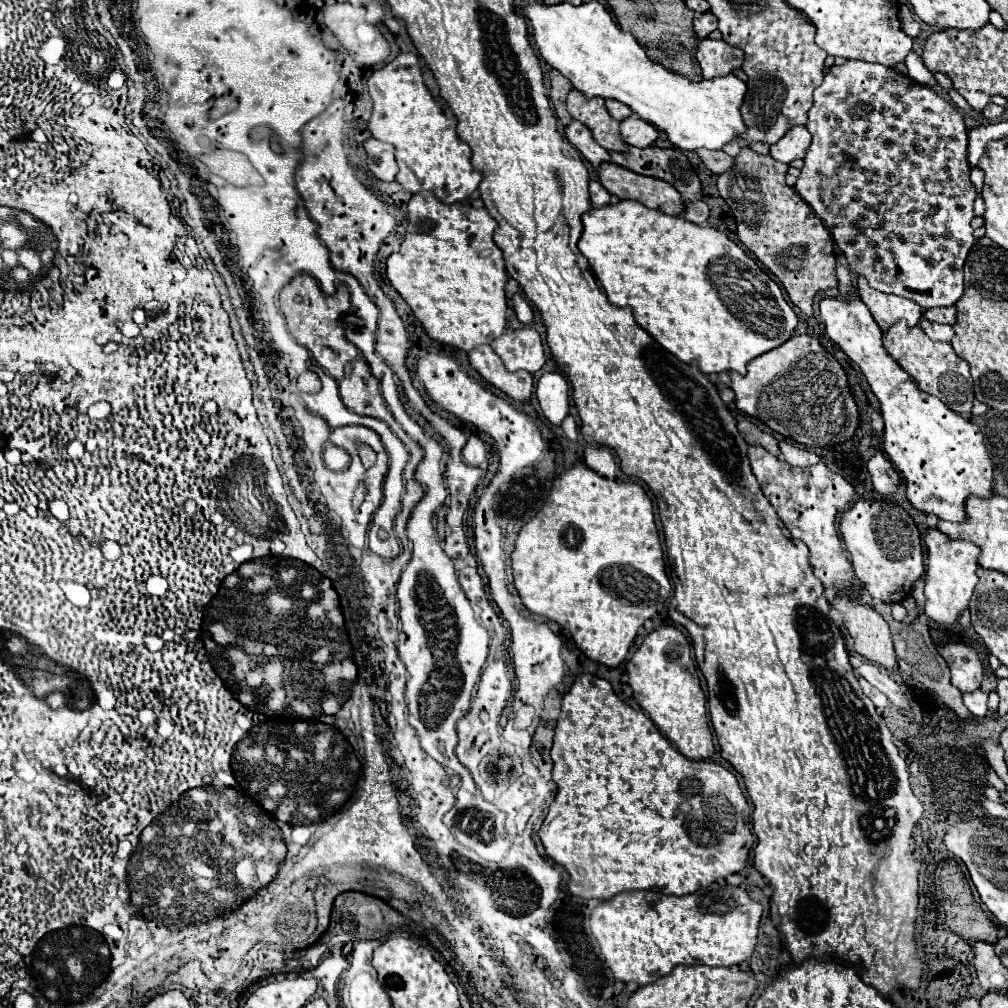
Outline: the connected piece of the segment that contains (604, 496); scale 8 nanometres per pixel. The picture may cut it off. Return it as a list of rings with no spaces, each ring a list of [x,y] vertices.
[[[576,464],[574,468],[570,468],[568,472],[564,472],[562,476],[558,476],[552,484],[552,490],[544,502],[544,506],[538,510],[538,514],[528,522],[524,524],[524,528],[520,530],[518,534],[518,540],[516,540],[516,548],[512,552],[512,576],[514,576],[514,586],[522,598],[522,604],[538,614],[538,616],[544,616],[548,620],[554,620],[558,622],[562,628],[566,628],[576,646],[594,662],[600,662],[600,664],[606,664],[610,668],[622,664],[628,656],[628,648],[632,644],[632,640],[636,638],[640,626],[652,618],[654,614],[658,614],[660,606],[664,606],[668,602],[668,598],[672,596],[672,584],[666,576],[666,568],[664,568],[664,552],[662,552],[662,546],[660,546],[660,536],[658,536],[658,528],[656,528],[656,522],[654,522],[654,508],[652,508],[652,500],[648,498],[648,494],[644,492],[644,488],[640,484],[634,484],[634,482],[616,482],[616,480],[608,480],[608,478],[602,478],[598,476],[594,470],[586,468],[584,464]]]

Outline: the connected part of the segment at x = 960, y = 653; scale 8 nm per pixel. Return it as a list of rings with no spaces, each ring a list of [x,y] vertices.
[[[946,644],[938,650],[950,666],[952,684],[960,692],[974,692],[982,684],[982,662],[972,646],[966,644]]]

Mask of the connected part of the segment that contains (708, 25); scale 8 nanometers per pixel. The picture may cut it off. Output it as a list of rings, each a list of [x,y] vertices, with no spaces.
[[[708,10],[708,12],[704,12],[704,14],[698,14],[696,18],[694,18],[694,32],[696,32],[696,36],[700,38],[700,40],[704,40],[710,32],[714,32],[718,28],[718,18]]]

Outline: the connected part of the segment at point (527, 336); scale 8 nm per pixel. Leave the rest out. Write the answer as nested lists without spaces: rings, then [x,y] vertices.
[[[532,326],[504,332],[492,342],[492,348],[502,358],[504,366],[512,372],[526,370],[534,374],[546,362],[540,334]]]

